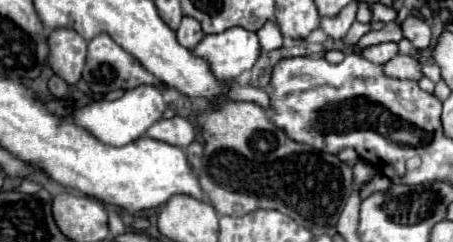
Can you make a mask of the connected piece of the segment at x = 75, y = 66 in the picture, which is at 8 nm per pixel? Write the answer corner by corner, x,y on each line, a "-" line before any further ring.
55,29
49,35
49,67
65,79
71,87
83,75
83,65
87,59
87,41
73,29

